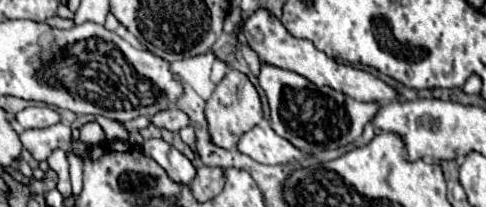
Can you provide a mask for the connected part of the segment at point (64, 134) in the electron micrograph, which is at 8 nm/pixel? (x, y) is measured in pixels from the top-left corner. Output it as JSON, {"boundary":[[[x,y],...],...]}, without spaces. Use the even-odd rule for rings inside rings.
{"boundary":[[[56,124],[42,130],[24,130],[18,134],[20,142],[26,152],[30,152],[38,162],[46,160],[54,148],[62,148],[66,152],[76,152],[84,156],[88,152],[88,144],[84,142],[72,142],[70,138],[70,126]]]}

